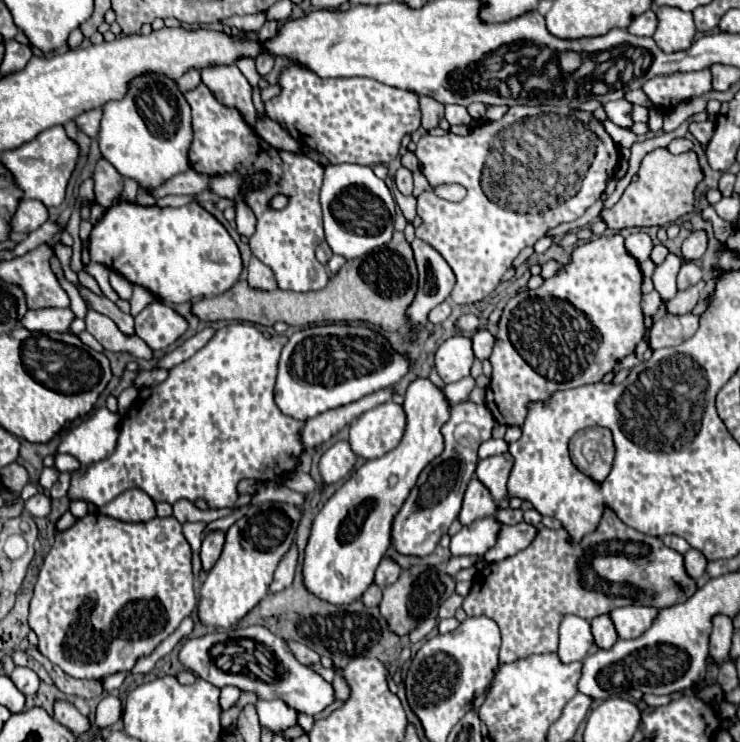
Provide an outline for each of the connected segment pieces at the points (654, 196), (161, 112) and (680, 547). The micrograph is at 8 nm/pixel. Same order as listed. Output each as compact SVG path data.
M656 148L644 156L638 170L638 180L632 180L630 186L624 190L622 198L610 210L600 212L600 216L612 230L672 224L680 216L694 210L694 190L702 180L704 172L698 164L698 156L694 150L674 156L668 148Z
M160 74L134 78L124 100L104 106L98 136L100 152L122 176L136 180L142 188L158 188L172 176L186 172L190 168L190 142L190 106L186 106L184 96L170 78L162 78Z
M674 534L662 536L662 542L666 542L666 546L670 546L670 548L678 550L680 554L686 554L686 552L690 550L690 544L688 544L684 538L680 538L680 536L674 536Z

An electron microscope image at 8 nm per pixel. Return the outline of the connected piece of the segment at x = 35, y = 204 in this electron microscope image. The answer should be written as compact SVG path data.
M22 200L14 214L14 232L32 232L48 220L48 208L38 200Z

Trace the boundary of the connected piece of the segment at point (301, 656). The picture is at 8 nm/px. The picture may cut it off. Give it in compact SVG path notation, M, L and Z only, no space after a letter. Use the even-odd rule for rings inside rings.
M288 642L288 646L290 646L290 650L294 652L294 656L298 658L300 664L312 666L312 664L318 664L318 662L320 662L320 656L318 656L314 650L310 650L308 646L298 644L298 642Z

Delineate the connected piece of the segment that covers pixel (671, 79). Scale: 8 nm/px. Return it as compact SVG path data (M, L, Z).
M708 68L698 72L674 72L668 76L650 78L642 90L662 110L670 110L682 100L690 100L712 90L712 74Z

